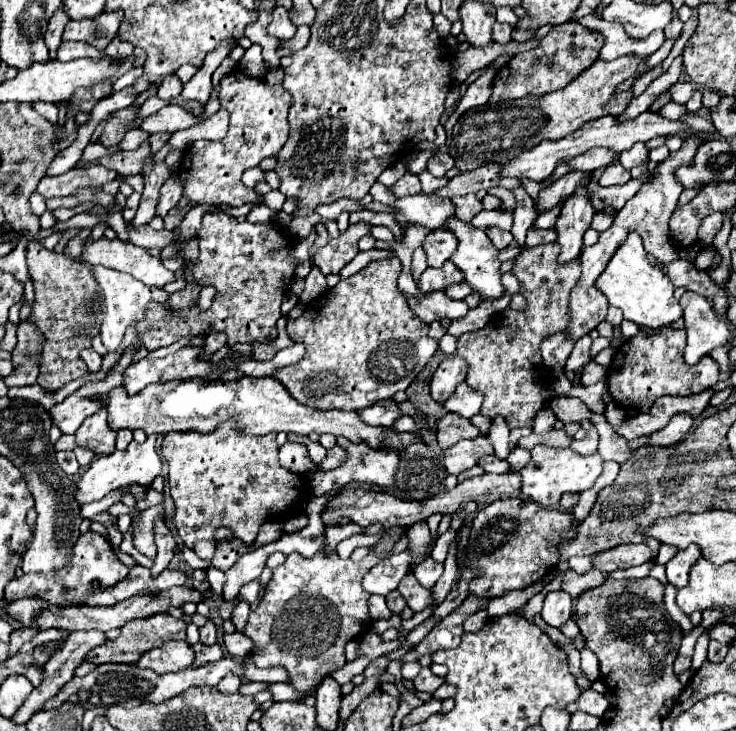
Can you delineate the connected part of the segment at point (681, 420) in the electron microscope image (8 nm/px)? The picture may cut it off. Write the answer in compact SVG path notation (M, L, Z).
M683 413L673 415L671 421L667 423L667 427L649 435L649 439L651 439L649 445L653 445L653 447L673 447L673 445L677 445L689 433L689 429L693 427L693 421L695 419L691 415L683 415Z

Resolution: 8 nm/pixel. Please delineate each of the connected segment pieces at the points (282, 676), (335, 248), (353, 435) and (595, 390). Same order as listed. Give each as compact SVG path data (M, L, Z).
M245 657L243 663L247 663L247 677L249 681L265 681L265 683L277 683L287 681L289 675L283 667L269 667L269 669L257 669L251 657Z
M367 223L351 225L337 239L331 239L323 249L319 249L317 255L315 255L315 259L313 259L313 263L323 271L323 275L339 273L359 253L357 241L363 235L367 235L369 229L371 229L371 225L367 225Z
M241 377L237 381L169 381L165 385L149 385L137 395L129 397L123 387L115 387L107 395L95 395L95 399L103 401L109 413L109 427L113 431L119 429L143 429L147 435L165 435L169 431L199 431L211 433L221 423L235 419L235 427L239 433L247 435L265 435L265 433L331 433L335 437L345 437L353 443L365 441L371 447L379 447L381 443L389 443L393 451L405 449L415 437L411 433L393 433L391 429L369 427L365 425L355 411L317 411L297 403L287 389L273 377Z
M599 381L591 387L573 387L571 389L571 397L579 397L583 403L587 403L587 407L593 411L593 413L605 413L605 405L601 401L603 393L607 391L607 383L605 381Z

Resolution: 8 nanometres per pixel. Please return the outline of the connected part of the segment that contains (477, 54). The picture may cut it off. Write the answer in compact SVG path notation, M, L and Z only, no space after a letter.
M537 39L525 41L525 43L517 43L511 41L507 45L499 45L495 41L489 43L489 47L469 47L467 51L461 51L455 55L455 63L453 63L453 79L457 83L463 83L473 71L481 69L483 65L493 63L497 57L501 55L517 55L517 53L525 53L529 49L533 49L535 45L539 45Z

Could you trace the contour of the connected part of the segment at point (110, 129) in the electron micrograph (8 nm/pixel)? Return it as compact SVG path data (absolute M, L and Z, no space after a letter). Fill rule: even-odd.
M127 107L127 109L119 109L115 111L109 121L105 123L101 135L99 135L99 143L105 145L105 147L111 147L111 145L117 145L127 131L131 129L137 129L137 119L139 119L139 109L137 107Z

